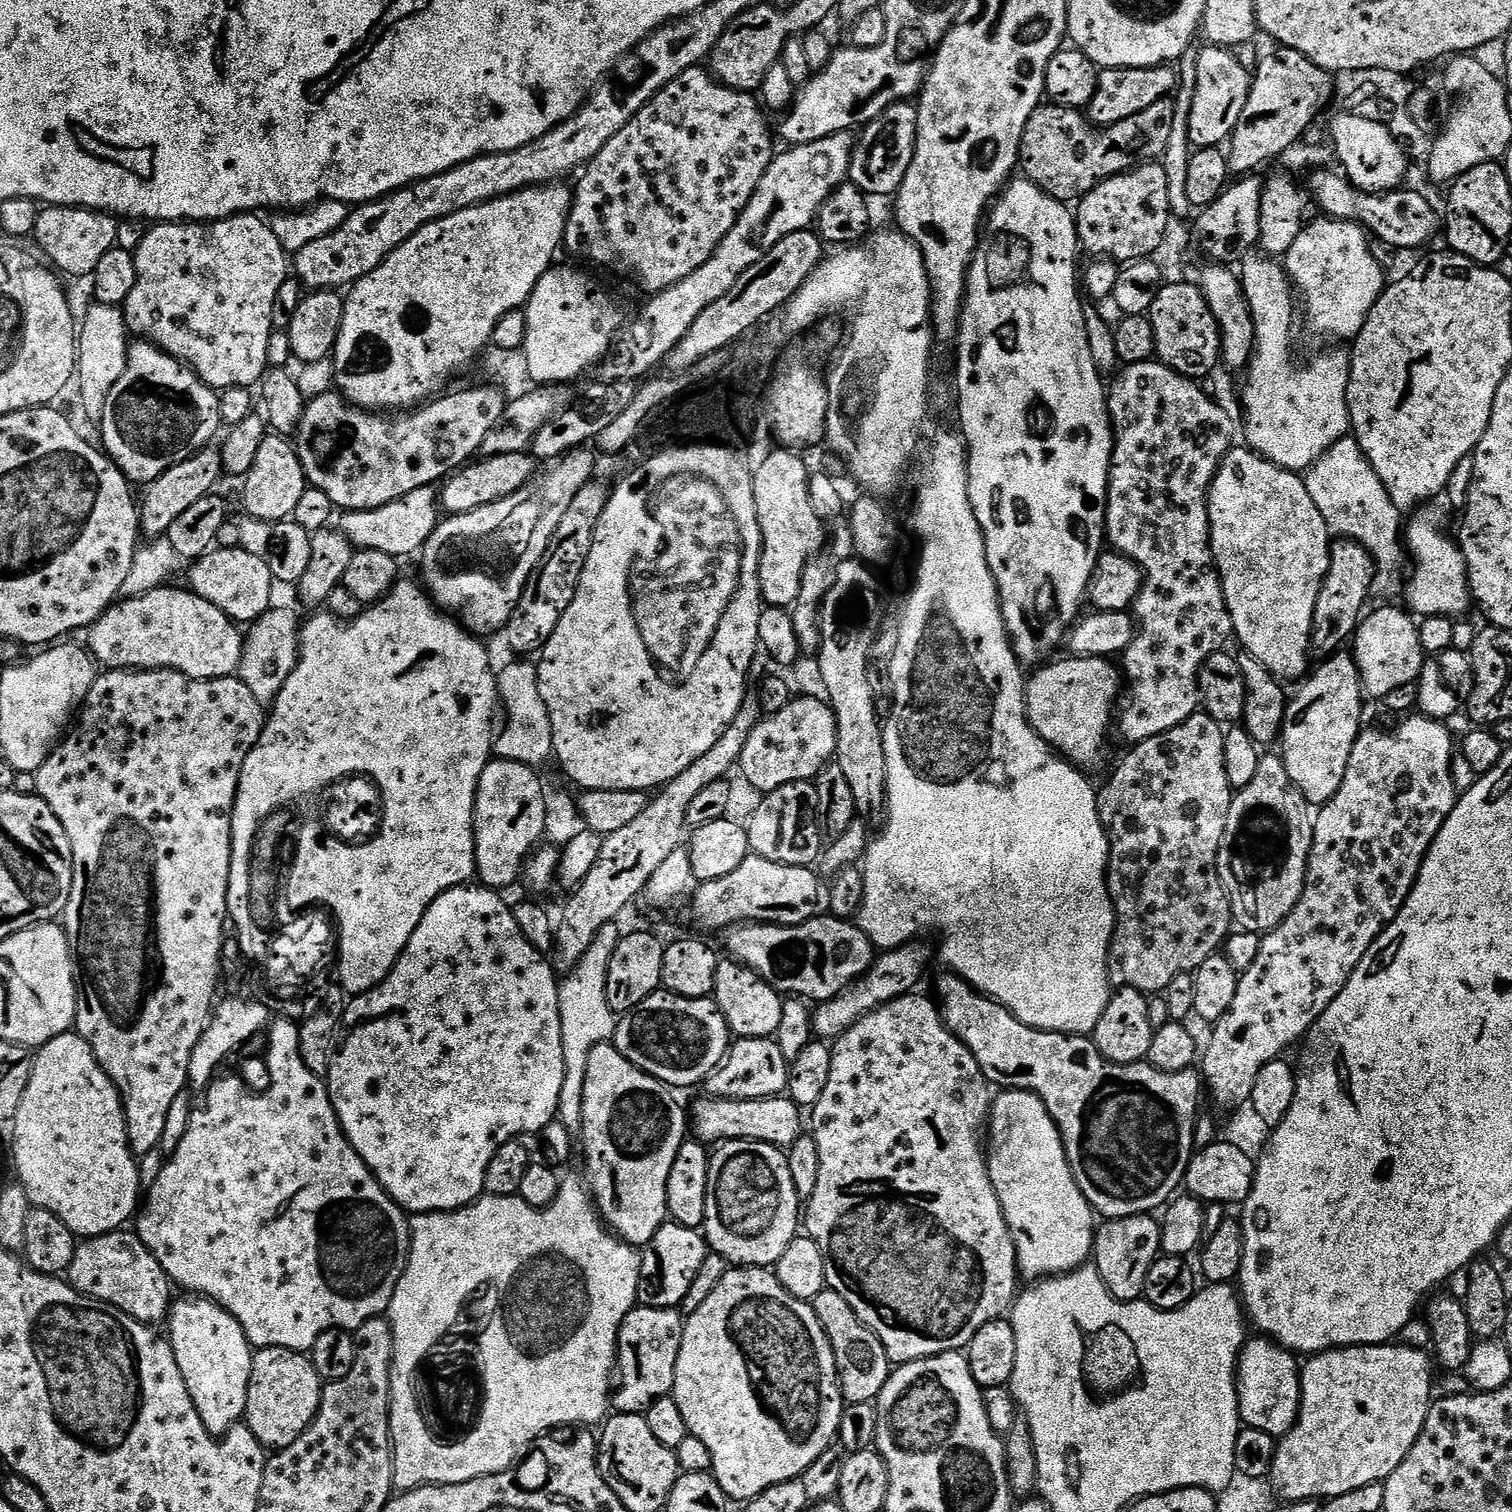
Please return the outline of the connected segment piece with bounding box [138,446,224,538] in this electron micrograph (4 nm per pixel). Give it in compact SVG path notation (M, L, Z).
M215 447L203 448L200 452L195 452L186 462L178 462L166 474L162 474L153 484L147 485L148 492L142 496L142 503L139 505L140 531L148 538L167 537L170 526L184 513L198 502L198 498L209 495L212 488L219 482L220 476L224 472L224 463L219 451Z

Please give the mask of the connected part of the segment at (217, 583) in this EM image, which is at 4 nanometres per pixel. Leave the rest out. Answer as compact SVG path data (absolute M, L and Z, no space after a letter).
M239 546L218 549L209 551L191 565L189 589L218 606L235 623L251 624L272 606L272 586L275 587L276 581L267 559Z

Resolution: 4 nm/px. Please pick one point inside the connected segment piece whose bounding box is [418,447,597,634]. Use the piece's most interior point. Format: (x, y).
(477, 563)

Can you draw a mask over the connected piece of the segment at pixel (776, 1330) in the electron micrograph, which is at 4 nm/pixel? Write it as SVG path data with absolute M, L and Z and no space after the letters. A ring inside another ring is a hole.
M736 1266L729 1270L722 1278L722 1282L718 1282L718 1286L714 1286L710 1298L706 1298L706 1302L702 1302L702 1306L698 1306L698 1310L694 1310L694 1314L686 1317L671 1395L678 1402L678 1410L682 1410L682 1418L686 1418L688 1434L698 1438L698 1442L702 1442L706 1446L706 1450L710 1450L711 1473L715 1476L718 1486L722 1486L722 1490L732 1502L754 1500L761 1496L767 1488L773 1488L776 1484L798 1478L807 1468L814 1466L814 1462L818 1462L818 1458L822 1458L824 1451L837 1443L840 1423L846 1411L846 1401L840 1392L840 1382L836 1378L834 1350L830 1346L830 1338L824 1332L824 1327L814 1314L811 1303L790 1295L782 1286L775 1271L747 1266Z

